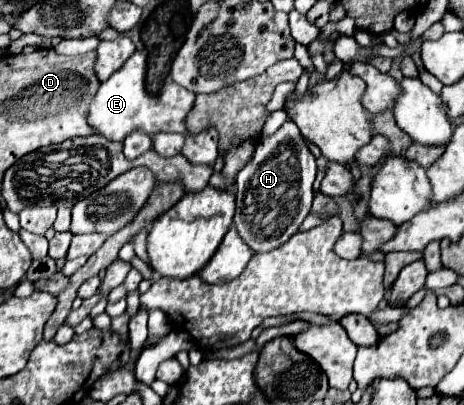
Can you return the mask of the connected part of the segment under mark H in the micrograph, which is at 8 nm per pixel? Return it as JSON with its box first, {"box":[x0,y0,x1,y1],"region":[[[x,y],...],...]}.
{"box":[233,120,315,254],"region":[[[287,120],[273,136],[259,140],[255,156],[237,174],[237,208],[233,218],[239,236],[255,254],[271,252],[283,246],[299,230],[311,212],[315,176],[315,158],[307,150],[305,138],[291,120]]]}

